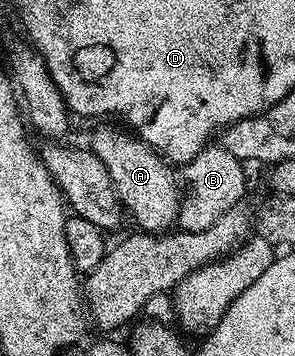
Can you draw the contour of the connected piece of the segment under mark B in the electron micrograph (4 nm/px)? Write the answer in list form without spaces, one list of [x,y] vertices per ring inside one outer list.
[[[209,144],[199,151],[191,161],[182,165],[182,181],[185,193],[182,197],[177,226],[180,231],[206,231],[211,224],[215,224],[224,212],[238,205],[247,186],[244,163],[233,154],[227,152],[219,144]]]

